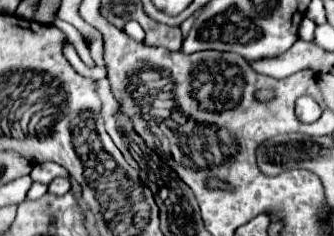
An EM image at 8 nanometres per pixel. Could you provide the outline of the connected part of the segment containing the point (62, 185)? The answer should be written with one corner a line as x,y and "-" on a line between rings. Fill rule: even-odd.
55,178
55,180
49,184
49,192
51,192
51,194
57,194
57,196
67,194
69,190
71,190
69,178

